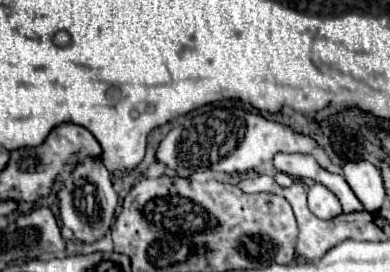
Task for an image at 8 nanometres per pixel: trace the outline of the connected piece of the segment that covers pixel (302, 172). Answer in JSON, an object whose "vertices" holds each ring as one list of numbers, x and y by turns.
{"vertices":[[277,153,273,159,277,171,293,175,297,179,315,179,321,181,321,165,315,161,313,155,287,155]]}

